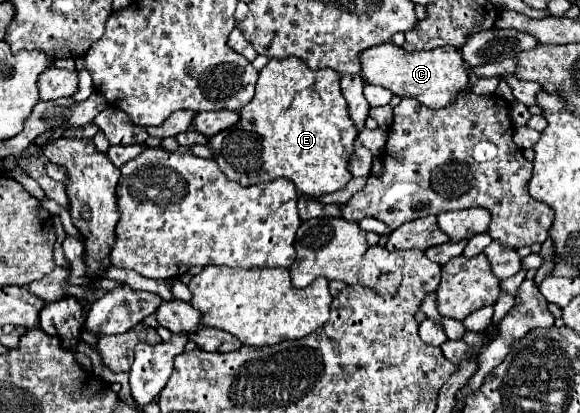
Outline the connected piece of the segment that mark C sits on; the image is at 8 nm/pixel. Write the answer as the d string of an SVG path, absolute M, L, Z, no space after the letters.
M387 42L383 46L373 46L363 52L363 70L367 84L379 84L389 88L397 96L417 98L423 106L439 110L455 102L459 92L469 92L469 76L463 66L463 56L453 46L441 46L427 52L405 52L403 48Z

